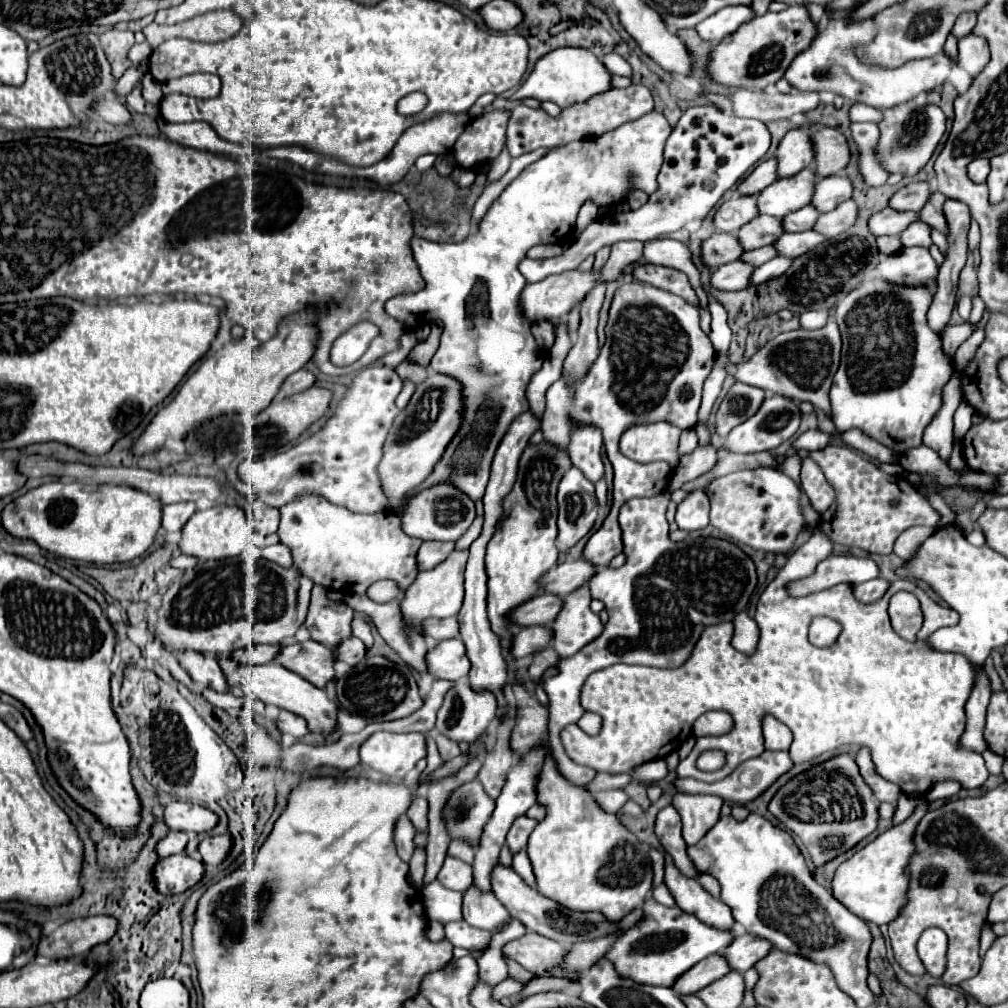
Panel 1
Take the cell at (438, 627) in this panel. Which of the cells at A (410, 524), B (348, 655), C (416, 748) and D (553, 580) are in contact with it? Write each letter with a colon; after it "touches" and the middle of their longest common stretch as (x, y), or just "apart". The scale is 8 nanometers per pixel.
A: apart
B: apart
C: apart
D: apart

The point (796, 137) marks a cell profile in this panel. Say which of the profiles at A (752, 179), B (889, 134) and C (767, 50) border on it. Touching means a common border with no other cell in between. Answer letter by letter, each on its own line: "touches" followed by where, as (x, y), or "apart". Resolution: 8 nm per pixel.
A: touches (775, 168)
B: apart
C: apart

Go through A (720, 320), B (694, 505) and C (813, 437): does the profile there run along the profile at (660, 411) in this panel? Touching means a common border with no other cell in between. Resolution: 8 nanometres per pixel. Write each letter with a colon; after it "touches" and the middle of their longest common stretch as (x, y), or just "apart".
A: touches (711, 344)
B: apart
C: apart

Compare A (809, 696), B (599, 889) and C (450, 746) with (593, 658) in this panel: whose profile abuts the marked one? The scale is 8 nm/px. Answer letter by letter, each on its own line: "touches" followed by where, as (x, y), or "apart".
A: touches (646, 665)
B: touches (561, 774)
C: apart

